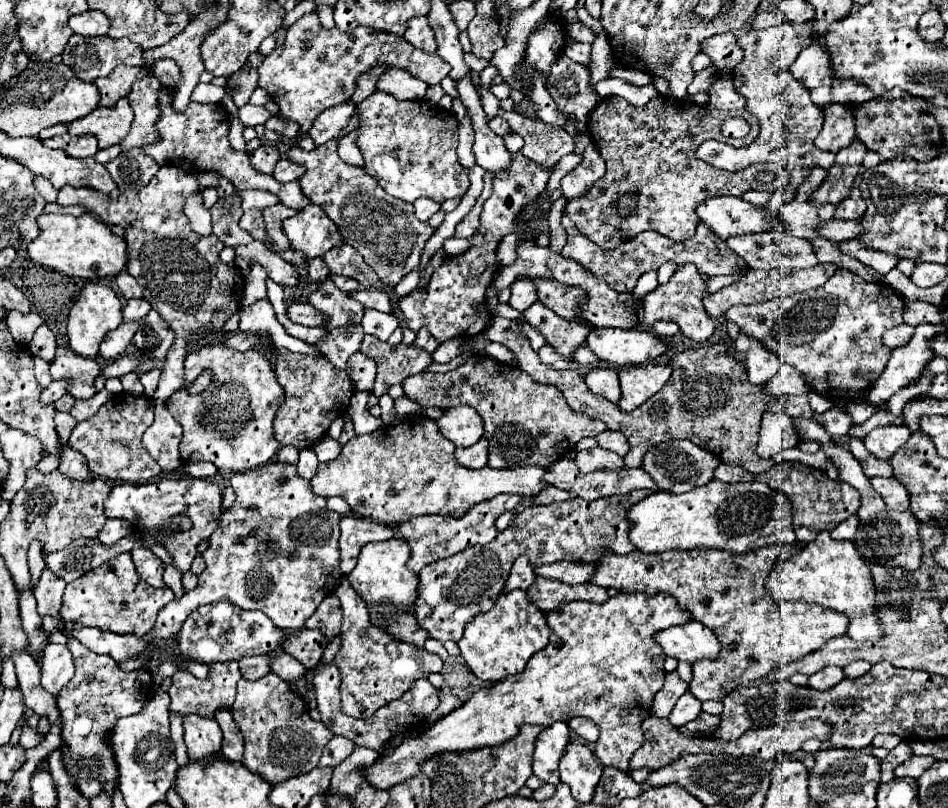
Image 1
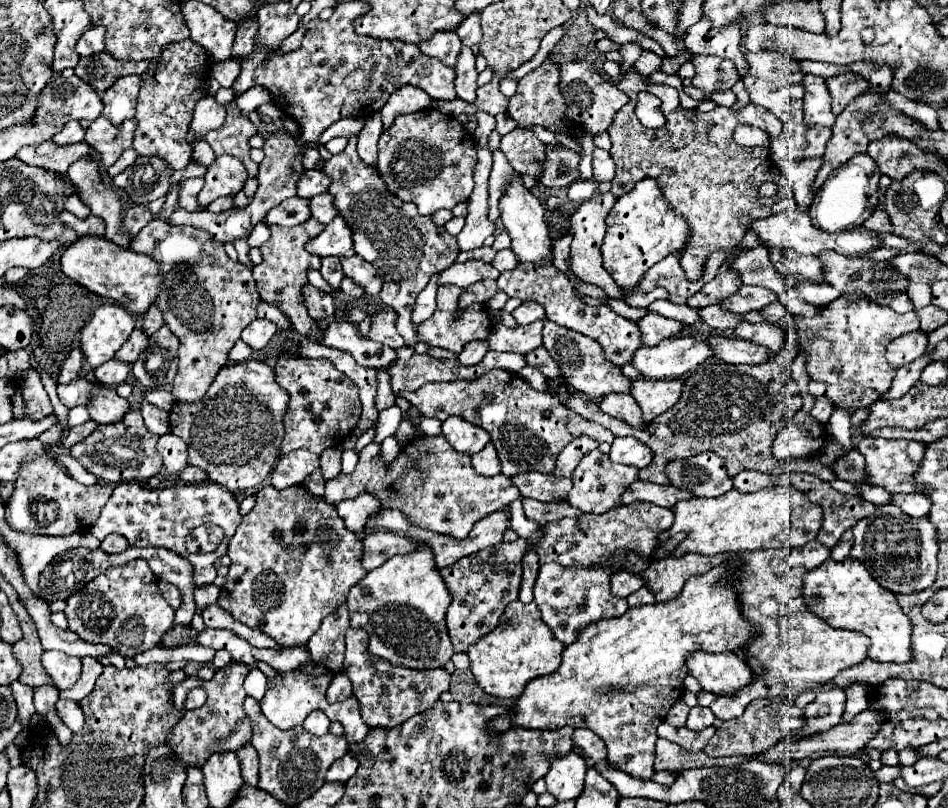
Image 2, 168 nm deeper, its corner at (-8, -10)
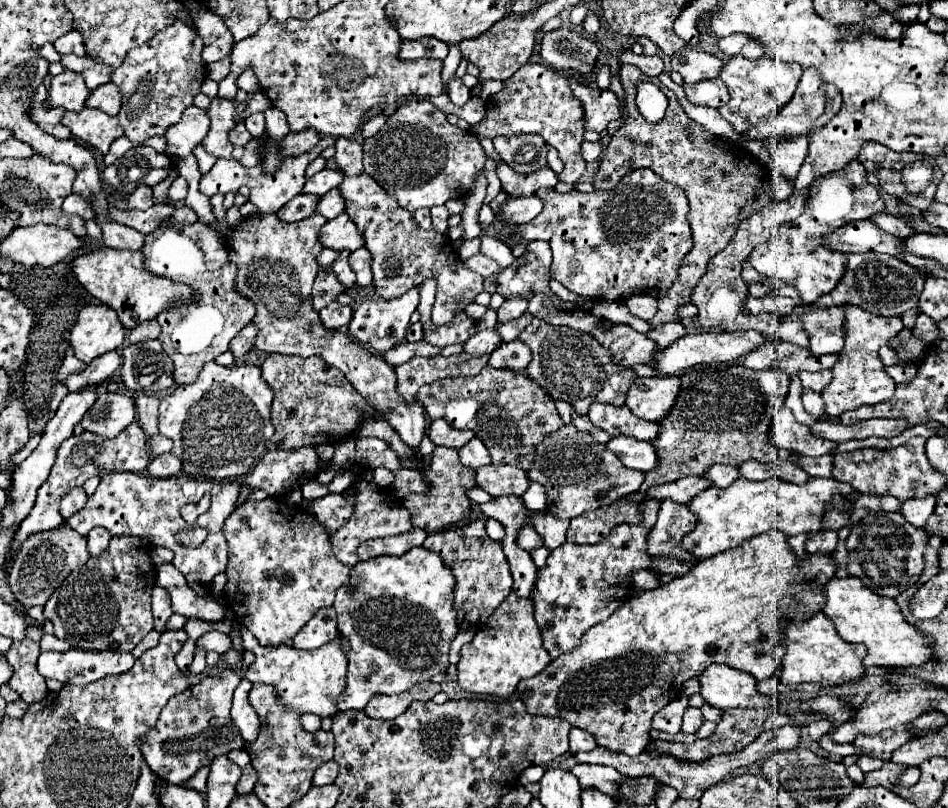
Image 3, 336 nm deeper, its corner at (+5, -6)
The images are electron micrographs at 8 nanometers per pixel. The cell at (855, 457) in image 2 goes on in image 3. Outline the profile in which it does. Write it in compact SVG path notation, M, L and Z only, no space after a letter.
M831 454L817 456L817 458L801 456L801 468L803 468L809 476L829 478L829 476L831 476L831 470L833 470L833 456L831 456Z

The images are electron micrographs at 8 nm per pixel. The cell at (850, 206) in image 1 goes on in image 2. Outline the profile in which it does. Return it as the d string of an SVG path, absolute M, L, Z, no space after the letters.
M876 210L864 224L862 224L864 228L868 228L868 230L874 230L874 232L880 232L880 234L884 234L884 232L890 232L892 234L892 224L890 224L890 218L886 216L886 212L884 210Z

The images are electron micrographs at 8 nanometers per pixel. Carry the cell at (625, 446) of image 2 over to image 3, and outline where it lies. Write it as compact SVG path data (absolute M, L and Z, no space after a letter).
M617 436L617 438L611 438L605 444L605 448L613 452L617 458L621 458L621 462L627 468L647 472L657 466L657 454L651 442L641 442L629 436Z

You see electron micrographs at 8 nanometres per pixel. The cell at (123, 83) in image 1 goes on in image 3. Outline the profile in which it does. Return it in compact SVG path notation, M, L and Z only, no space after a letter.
M107 82L101 88L95 88L89 94L89 100L85 102L89 108L99 108L103 112L107 112L109 116L117 116L119 108L121 108L121 92L117 88L117 84Z

